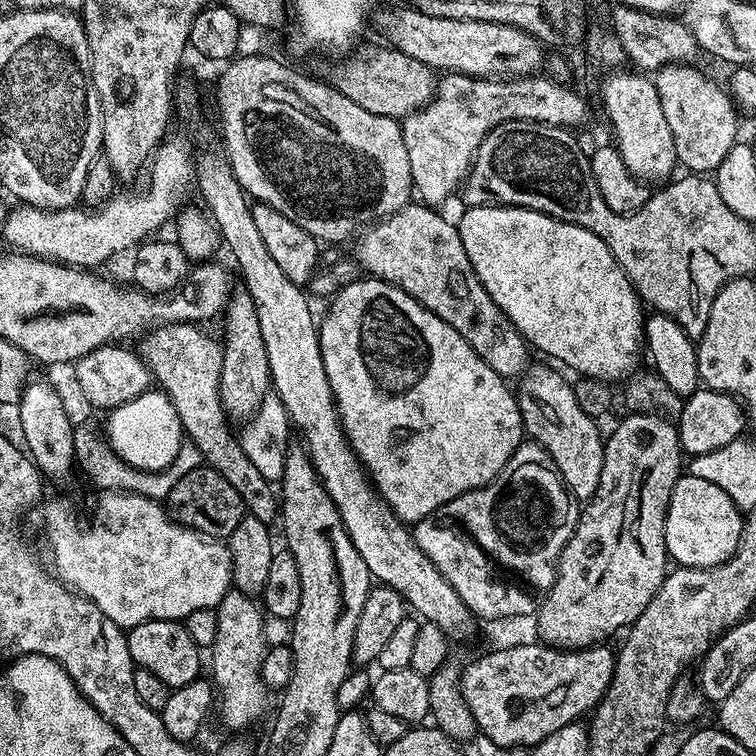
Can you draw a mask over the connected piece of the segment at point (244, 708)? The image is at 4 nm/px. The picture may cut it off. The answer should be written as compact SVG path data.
M230 590L224 595L220 604L216 605L215 611L217 616L217 636L210 647L212 654L212 673L210 679L218 693L218 712L220 708L220 720L228 728L233 728L233 733L240 734L243 728L248 728L251 724L256 724L264 716L264 711L268 708L268 699L270 693L268 687L262 682L260 677L260 667L264 661L266 643L264 644L264 620L265 613L261 605L256 604L251 595L246 592L237 592Z

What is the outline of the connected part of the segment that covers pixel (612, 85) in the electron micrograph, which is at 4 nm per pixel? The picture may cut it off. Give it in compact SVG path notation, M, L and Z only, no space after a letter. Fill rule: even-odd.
M636 70L613 71L607 78L609 80L604 84L604 112L616 131L614 147L620 152L622 162L626 162L630 174L640 180L667 181L673 175L671 172L678 168L678 161L674 150L674 134L670 134L662 102L658 102L655 83Z

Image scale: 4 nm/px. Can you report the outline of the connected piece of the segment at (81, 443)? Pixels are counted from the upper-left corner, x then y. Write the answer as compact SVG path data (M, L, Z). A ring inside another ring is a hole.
M77 427L72 437L79 471L81 468L104 492L137 492L140 496L151 496L153 500L160 502L168 497L174 482L178 482L182 474L190 474L190 470L199 468L202 464L200 451L191 442L184 442L168 468L162 469L161 472L140 472L137 468L131 468L125 460L121 460L101 437L100 441L98 437L91 436L86 429Z

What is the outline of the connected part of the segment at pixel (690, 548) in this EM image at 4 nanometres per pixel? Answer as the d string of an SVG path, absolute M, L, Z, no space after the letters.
M682 474L670 494L670 506L666 510L664 537L669 557L681 568L709 568L726 562L738 550L744 518L745 513L730 498L730 494L722 490L722 486L714 486L714 482L706 482L706 478Z

